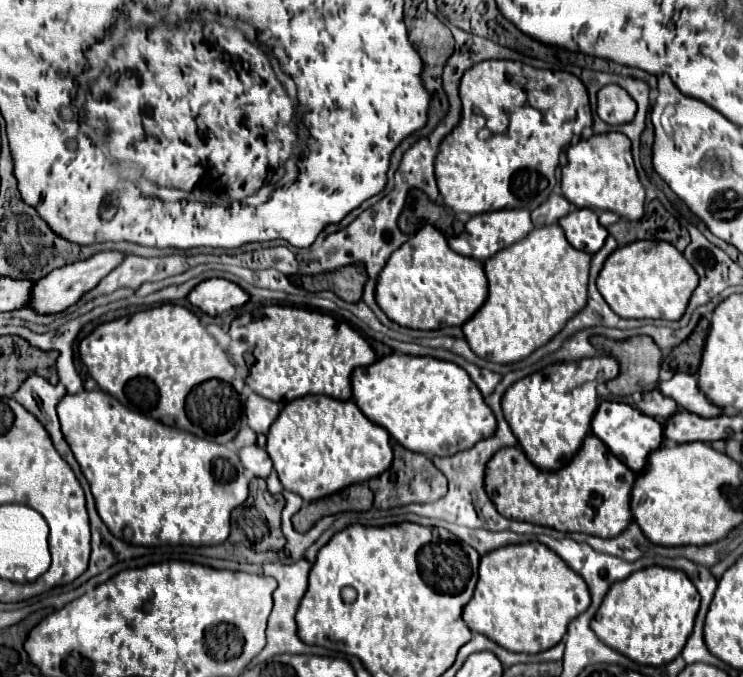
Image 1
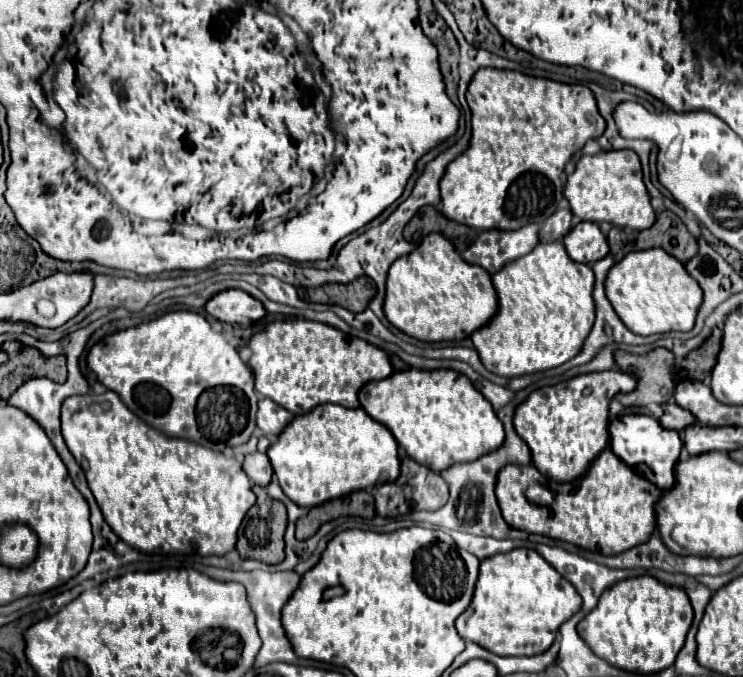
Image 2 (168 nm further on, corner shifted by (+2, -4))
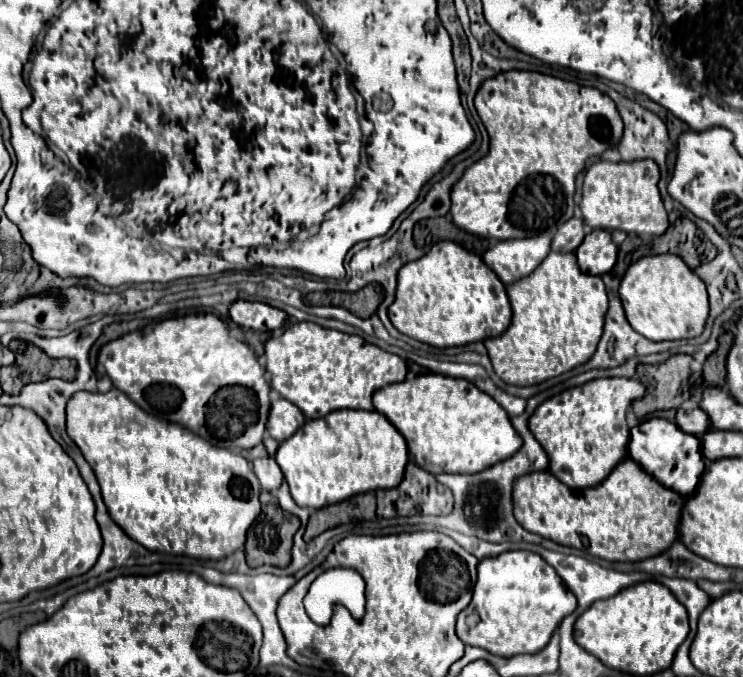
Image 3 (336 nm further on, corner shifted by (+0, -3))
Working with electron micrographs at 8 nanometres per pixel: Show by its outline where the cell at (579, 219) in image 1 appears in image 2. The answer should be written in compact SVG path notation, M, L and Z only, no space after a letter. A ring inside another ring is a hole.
M582 221L578 223L574 229L570 229L568 237L562 239L564 247L570 255L572 261L578 263L594 263L602 257L606 257L608 253L608 243L606 237L600 233L596 223L590 221Z

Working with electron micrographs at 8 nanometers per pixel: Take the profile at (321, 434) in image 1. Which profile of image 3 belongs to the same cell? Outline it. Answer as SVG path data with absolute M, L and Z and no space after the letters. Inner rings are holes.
M336 410L324 418L308 420L276 450L290 494L298 506L324 508L356 494L396 488L404 476L408 450L404 436L380 412Z

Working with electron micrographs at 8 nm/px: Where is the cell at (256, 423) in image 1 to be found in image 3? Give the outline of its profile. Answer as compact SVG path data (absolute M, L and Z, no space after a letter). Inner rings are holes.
M274 400L270 408L270 418L268 418L268 434L276 442L288 440L302 424L306 422L306 416L288 400Z

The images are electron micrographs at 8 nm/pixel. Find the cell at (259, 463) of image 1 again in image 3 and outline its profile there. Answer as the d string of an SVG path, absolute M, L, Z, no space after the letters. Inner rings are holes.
M258 458L254 460L254 472L262 484L264 490L268 492L276 492L284 480L280 466L276 464L274 458Z

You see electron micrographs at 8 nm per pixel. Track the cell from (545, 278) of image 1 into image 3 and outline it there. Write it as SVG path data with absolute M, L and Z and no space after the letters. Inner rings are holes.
M550 252L530 276L506 290L514 310L512 324L502 336L484 342L494 372L506 384L534 386L592 358L602 336L608 294L600 276L588 276L578 268L576 254Z

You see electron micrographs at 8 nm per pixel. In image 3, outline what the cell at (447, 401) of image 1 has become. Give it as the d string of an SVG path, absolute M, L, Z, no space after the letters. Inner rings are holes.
M422 374L410 380L404 380L402 384L390 384L386 388L380 388L374 394L374 408L384 414L398 430L404 434L408 442L408 450L420 468L426 472L436 474L476 474L480 470L486 470L502 460L512 458L522 448L522 438L510 424L508 414L496 400L492 400L488 394L480 392L472 382L462 378L448 378L442 374Z

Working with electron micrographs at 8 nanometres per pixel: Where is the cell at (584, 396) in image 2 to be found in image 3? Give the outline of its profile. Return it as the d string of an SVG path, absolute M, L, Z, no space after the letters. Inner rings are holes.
M600 378L586 382L584 386L576 386L570 390L564 390L562 394L546 400L536 408L536 412L530 416L528 426L534 434L534 438L542 444L550 458L550 470L558 480L568 484L570 488L590 488L596 486L608 472L612 472L612 466L620 464L626 454L626 446L630 440L630 428L626 424L626 410L632 404L632 400L638 400L644 396L646 388L632 378Z

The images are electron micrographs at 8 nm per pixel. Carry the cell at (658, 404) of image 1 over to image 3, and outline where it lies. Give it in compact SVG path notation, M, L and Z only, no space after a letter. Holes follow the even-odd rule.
M680 408L678 414L676 414L676 420L678 420L678 426L688 432L688 434L704 434L712 428L710 420L708 420L708 414L702 410L702 408L694 408L694 410L684 410Z

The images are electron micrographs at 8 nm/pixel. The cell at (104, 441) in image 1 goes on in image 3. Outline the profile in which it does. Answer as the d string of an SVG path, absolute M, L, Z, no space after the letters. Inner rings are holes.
M116 388L106 394L76 392L68 402L66 418L68 436L96 472L110 516L136 542L154 552L202 560L222 560L244 548L246 532L260 514L260 482L246 458L200 440L200 436L188 432L188 428L180 424L146 414Z

